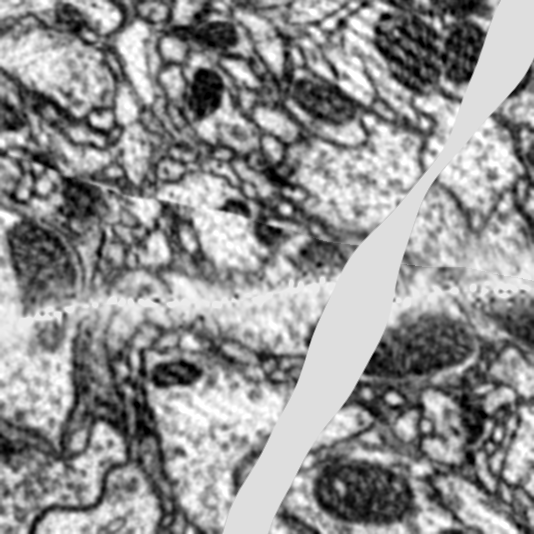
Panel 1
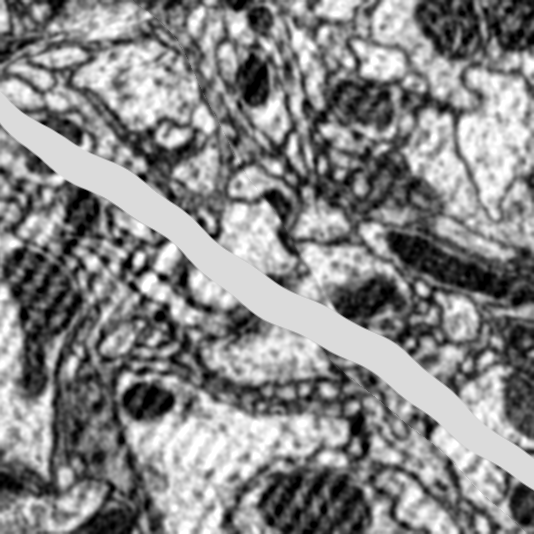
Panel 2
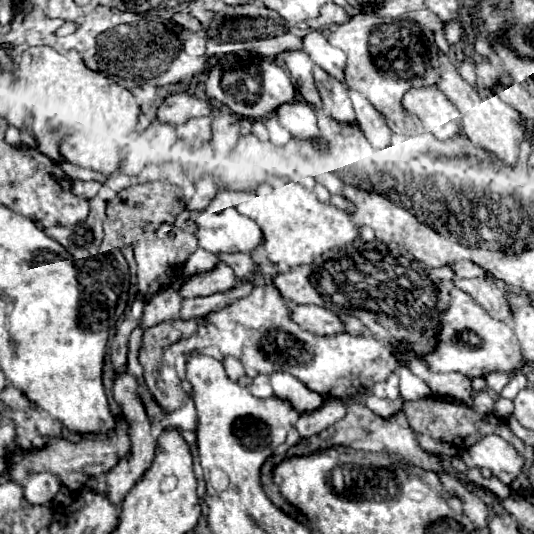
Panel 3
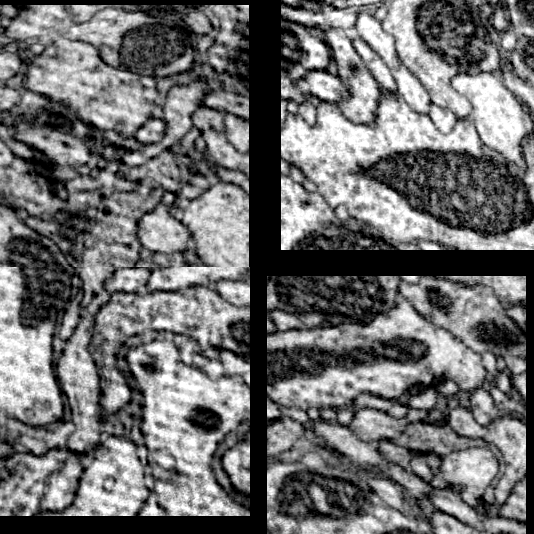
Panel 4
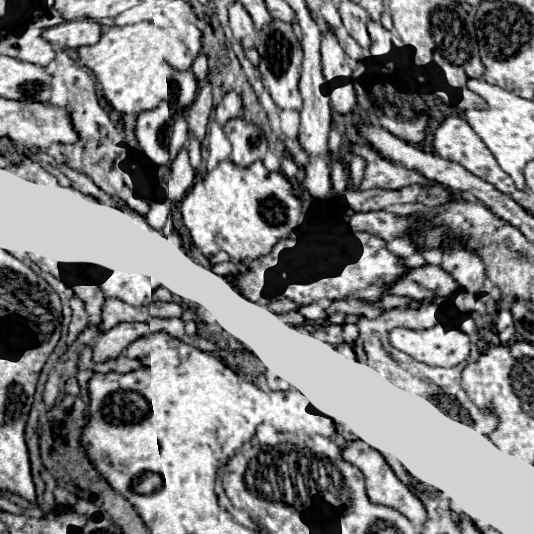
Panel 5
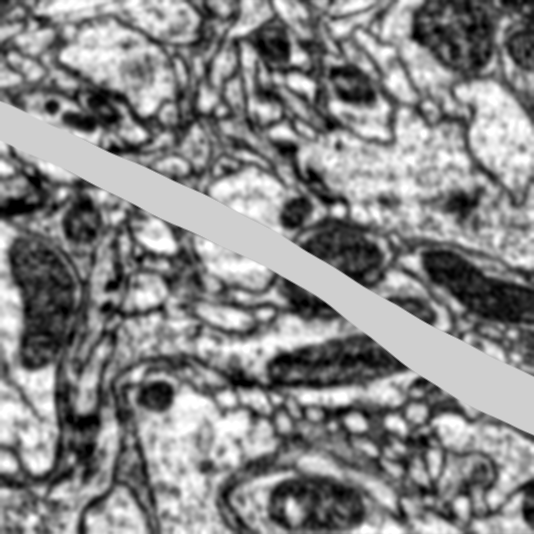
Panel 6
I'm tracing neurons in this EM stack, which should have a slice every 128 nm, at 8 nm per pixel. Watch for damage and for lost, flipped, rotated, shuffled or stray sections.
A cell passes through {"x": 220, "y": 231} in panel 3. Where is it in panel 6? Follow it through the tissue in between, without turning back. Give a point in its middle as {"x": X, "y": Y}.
{"x": 155, "y": 234}

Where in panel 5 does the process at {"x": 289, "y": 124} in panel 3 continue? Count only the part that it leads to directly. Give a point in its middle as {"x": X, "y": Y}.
{"x": 278, "y": 9}

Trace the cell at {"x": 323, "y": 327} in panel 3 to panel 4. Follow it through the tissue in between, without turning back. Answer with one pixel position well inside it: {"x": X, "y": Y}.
{"x": 238, "y": 294}

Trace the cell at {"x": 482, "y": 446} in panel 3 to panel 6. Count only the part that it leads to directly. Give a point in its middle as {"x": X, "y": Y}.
{"x": 462, "y": 506}

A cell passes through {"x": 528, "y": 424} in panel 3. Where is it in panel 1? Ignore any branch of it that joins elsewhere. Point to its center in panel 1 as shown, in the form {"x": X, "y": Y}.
{"x": 511, "y": 369}

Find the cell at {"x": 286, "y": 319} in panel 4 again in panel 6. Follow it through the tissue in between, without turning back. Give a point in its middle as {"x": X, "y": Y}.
{"x": 263, "y": 315}

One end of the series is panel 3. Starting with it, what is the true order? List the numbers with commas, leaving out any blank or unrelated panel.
3, 4, 6, 1, 2, 5

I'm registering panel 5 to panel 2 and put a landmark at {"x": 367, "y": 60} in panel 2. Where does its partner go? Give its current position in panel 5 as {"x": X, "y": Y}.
{"x": 382, "y": 43}

